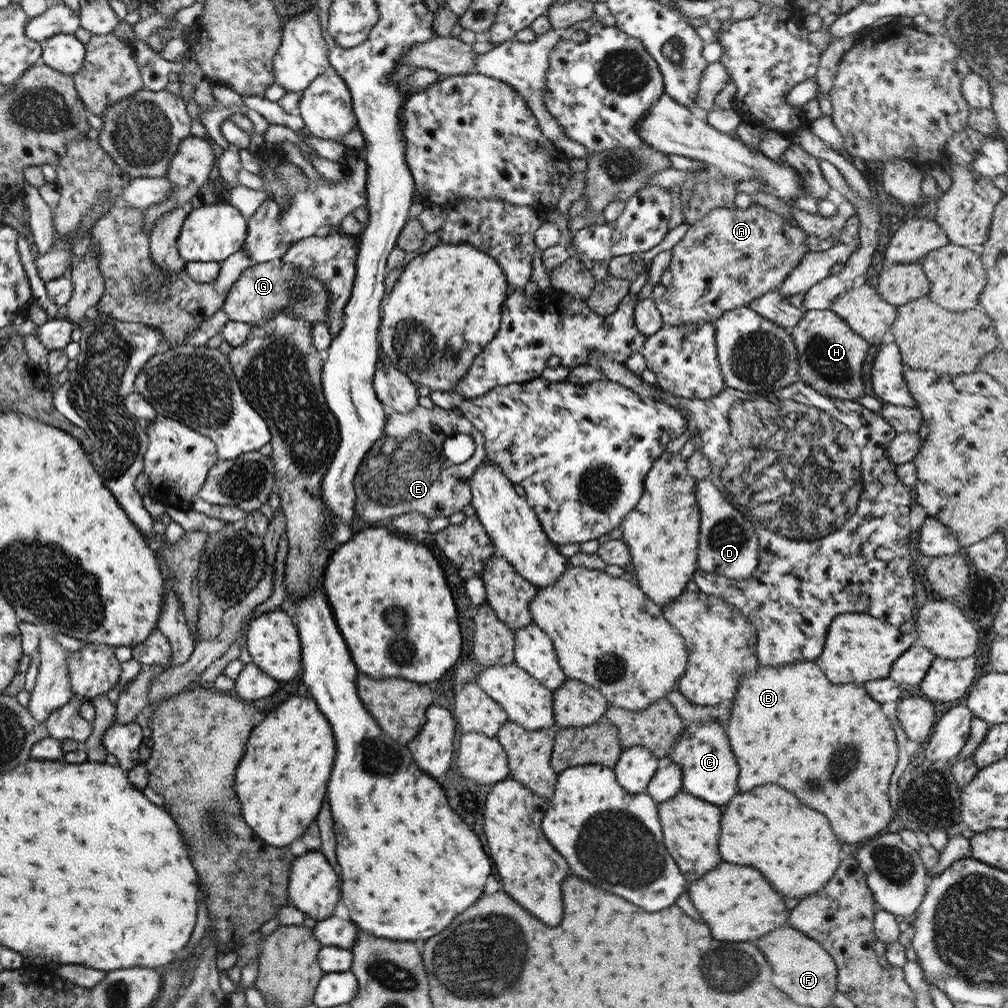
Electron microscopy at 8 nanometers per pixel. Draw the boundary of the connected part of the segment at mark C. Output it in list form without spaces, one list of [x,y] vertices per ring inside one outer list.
[[[717,719],[698,725],[683,725],[667,760],[681,769],[681,790],[703,802],[719,806],[737,794],[737,764],[725,737],[724,726]]]

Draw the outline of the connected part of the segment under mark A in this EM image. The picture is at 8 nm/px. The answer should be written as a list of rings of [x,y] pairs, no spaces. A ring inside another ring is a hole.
[[[750,204],[744,210],[735,206],[713,208],[702,219],[692,222],[683,237],[672,245],[668,271],[672,274],[665,293],[655,300],[654,306],[660,312],[663,326],[712,323],[726,310],[747,307],[755,298],[778,289],[787,274],[799,266],[801,255],[806,253],[804,238],[807,236],[797,226],[784,221],[782,216],[764,206]]]

